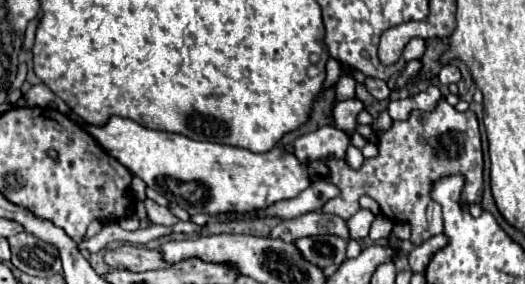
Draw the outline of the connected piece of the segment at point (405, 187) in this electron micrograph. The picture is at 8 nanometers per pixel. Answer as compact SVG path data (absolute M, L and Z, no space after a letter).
M444 98L436 110L416 110L408 120L394 122L390 130L378 134L378 156L364 160L360 170L352 170L344 160L326 160L330 168L328 180L340 188L340 194L328 200L322 208L326 214L336 214L348 220L358 212L358 198L368 194L380 204L380 214L394 222L406 222L412 228L410 242L420 246L424 240L442 234L442 210L430 198L432 182L442 174L464 174L466 186L462 192L464 204L482 200L482 146L478 120L472 110L456 112Z

